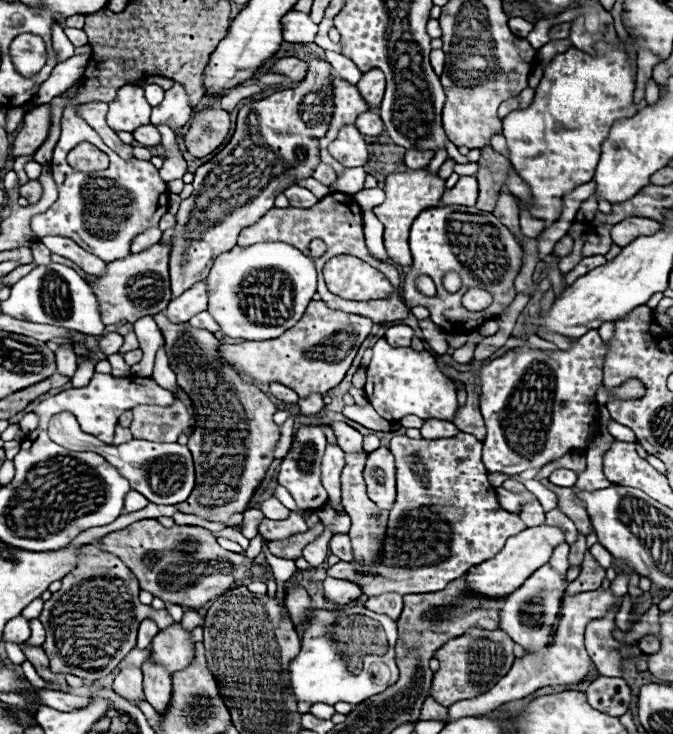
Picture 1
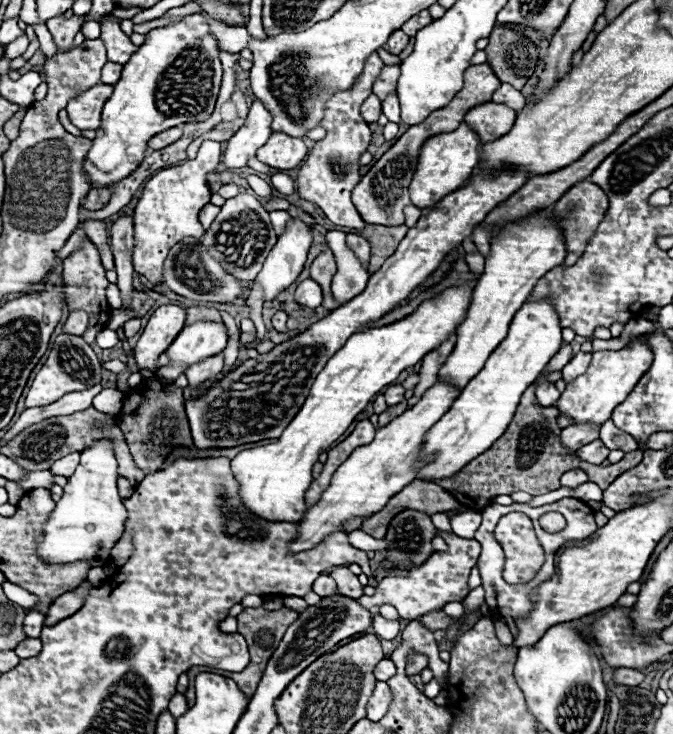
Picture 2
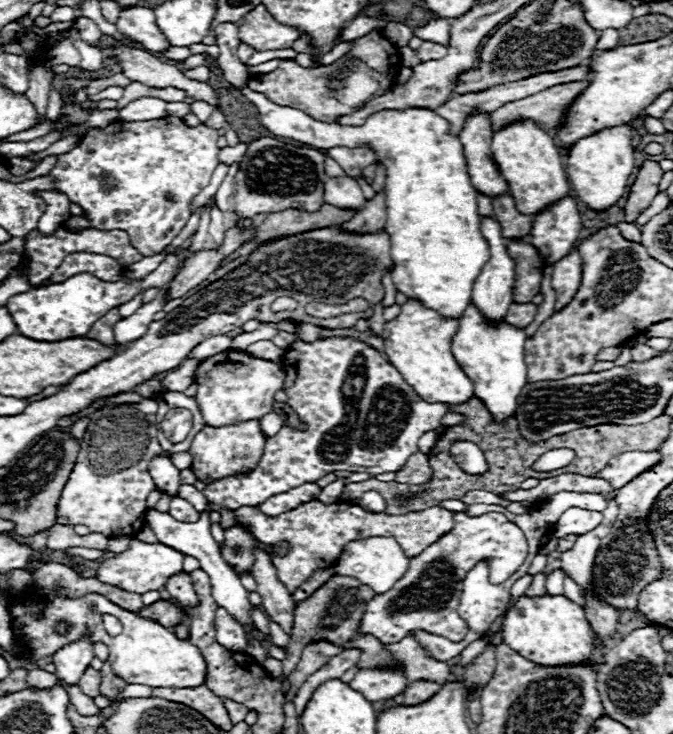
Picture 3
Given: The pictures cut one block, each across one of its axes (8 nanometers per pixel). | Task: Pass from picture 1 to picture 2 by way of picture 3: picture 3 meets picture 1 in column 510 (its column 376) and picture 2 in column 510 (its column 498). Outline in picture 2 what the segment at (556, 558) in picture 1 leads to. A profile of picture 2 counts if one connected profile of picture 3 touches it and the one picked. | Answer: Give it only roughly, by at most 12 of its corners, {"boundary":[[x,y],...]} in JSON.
{"boundary":[[506,514],[496,540],[504,548],[504,578],[532,580],[544,550],[524,514]]}

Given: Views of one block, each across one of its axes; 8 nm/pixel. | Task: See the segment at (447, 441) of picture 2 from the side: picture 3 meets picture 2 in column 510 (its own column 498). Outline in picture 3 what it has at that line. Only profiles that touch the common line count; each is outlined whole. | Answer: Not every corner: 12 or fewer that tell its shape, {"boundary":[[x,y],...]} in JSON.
{"boundary":[[458,318],[452,354],[496,420],[526,384],[524,328]]}

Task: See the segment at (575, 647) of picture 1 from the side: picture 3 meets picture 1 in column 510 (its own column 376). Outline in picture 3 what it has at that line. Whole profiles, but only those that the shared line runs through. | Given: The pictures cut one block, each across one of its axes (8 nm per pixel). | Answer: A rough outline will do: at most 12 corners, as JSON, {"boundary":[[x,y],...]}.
{"boundary":[[404,668],[360,670],[350,682],[368,700],[388,700],[408,686]]}

